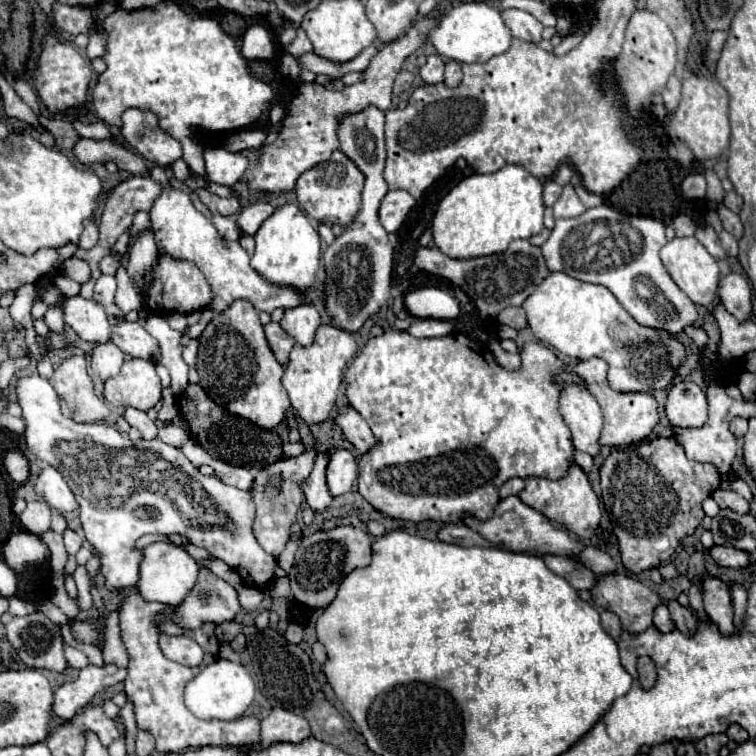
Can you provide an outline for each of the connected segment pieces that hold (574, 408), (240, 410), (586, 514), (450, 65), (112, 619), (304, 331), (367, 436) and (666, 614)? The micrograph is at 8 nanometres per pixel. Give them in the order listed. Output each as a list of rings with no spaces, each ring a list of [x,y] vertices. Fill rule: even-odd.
[[[563,382],[559,394],[559,412],[573,436],[575,448],[597,456],[603,416],[597,400],[587,392],[587,388],[575,382]]]
[[[235,300],[207,324],[199,336],[197,372],[201,388],[221,408],[267,430],[285,420],[289,408],[287,392],[281,386],[285,370],[269,348],[263,324],[259,322],[259,310],[249,300]]]
[[[571,464],[567,470],[567,476],[561,480],[535,480],[527,478],[525,488],[521,494],[517,494],[527,506],[539,510],[545,514],[549,520],[565,526],[579,538],[591,538],[599,526],[601,520],[601,510],[599,510],[599,498],[591,488],[591,482],[587,480],[587,474],[577,466]]]
[[[445,60],[445,86],[453,88],[461,82],[463,72],[461,72],[461,64],[455,60]]]
[[[113,610],[107,618],[107,628],[105,628],[105,646],[103,646],[103,656],[109,664],[115,664],[119,668],[125,668],[129,662],[127,648],[121,640],[121,628],[119,628],[119,610]]]
[[[305,304],[305,306],[297,306],[293,310],[285,310],[283,318],[281,318],[281,326],[283,330],[295,338],[297,344],[309,346],[313,342],[315,330],[321,324],[321,316],[315,310],[315,306]]]
[[[345,404],[339,408],[339,412],[335,414],[335,424],[341,428],[343,436],[359,450],[359,452],[367,452],[373,444],[373,432],[369,428],[369,424],[357,414],[357,410],[351,404]]]
[[[659,604],[659,606],[655,608],[655,612],[653,612],[653,624],[655,624],[655,628],[657,628],[659,632],[663,632],[663,634],[675,630],[675,622],[673,622],[671,612],[669,612],[669,608],[667,608],[665,604]]]

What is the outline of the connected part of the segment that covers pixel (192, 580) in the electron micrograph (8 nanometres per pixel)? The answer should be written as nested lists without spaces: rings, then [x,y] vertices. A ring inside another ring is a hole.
[[[155,542],[147,548],[143,548],[143,562],[139,570],[139,584],[137,590],[143,596],[145,602],[161,602],[169,606],[179,606],[193,586],[197,584],[201,564],[189,556],[189,552],[183,546],[175,544],[165,544],[165,542]]]

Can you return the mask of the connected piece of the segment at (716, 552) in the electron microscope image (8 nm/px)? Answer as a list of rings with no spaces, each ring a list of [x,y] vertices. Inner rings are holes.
[[[713,546],[711,558],[719,562],[719,566],[727,566],[727,568],[747,568],[751,564],[749,552],[737,548],[725,548],[725,546]]]

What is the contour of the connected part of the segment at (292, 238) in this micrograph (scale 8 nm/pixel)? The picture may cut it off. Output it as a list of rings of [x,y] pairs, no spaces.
[[[297,204],[279,206],[257,230],[255,234],[255,254],[251,258],[251,266],[273,284],[293,286],[297,290],[307,290],[313,286],[319,262],[321,262],[321,238],[315,224],[307,218],[307,214]]]

